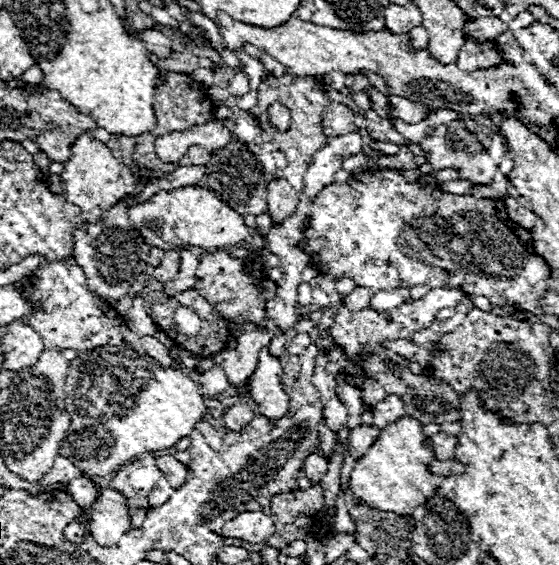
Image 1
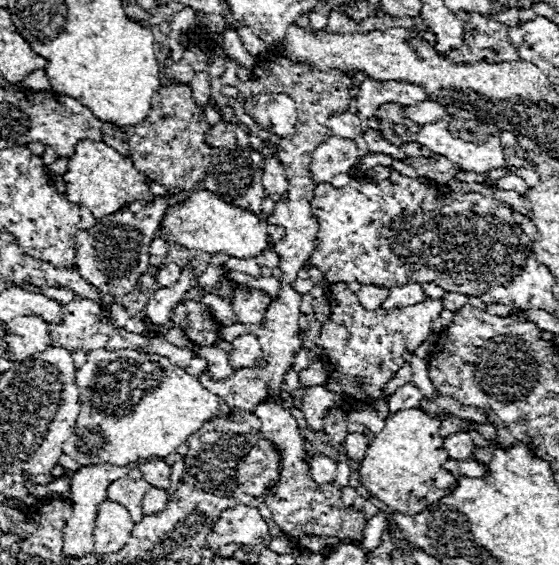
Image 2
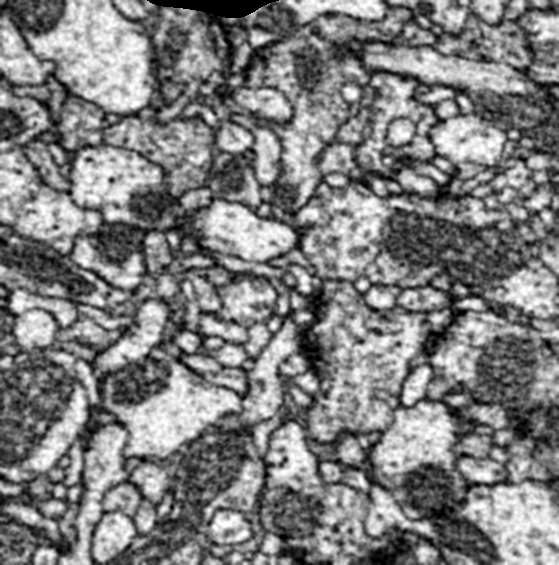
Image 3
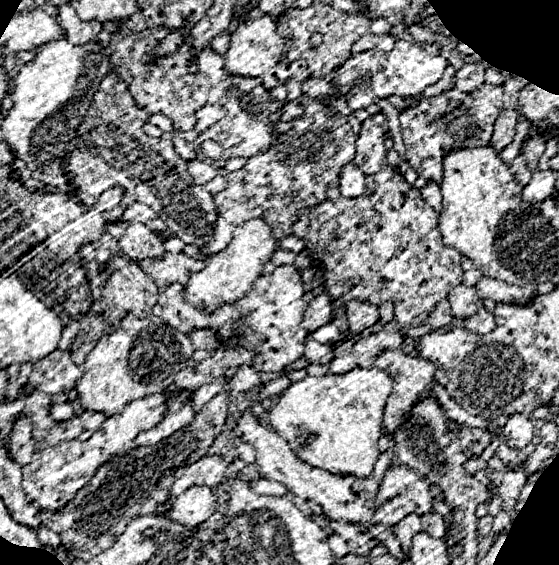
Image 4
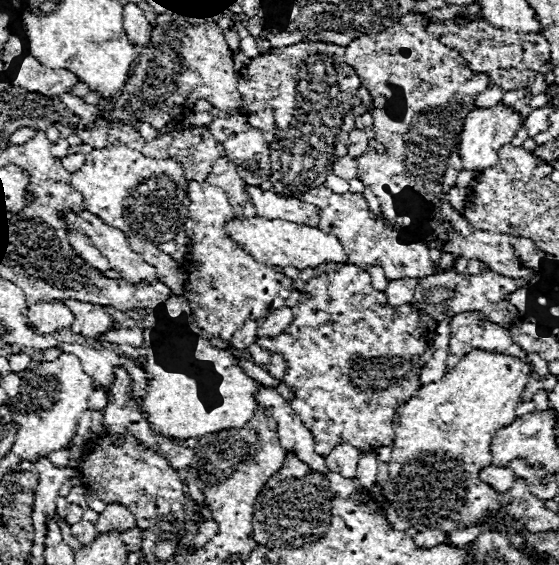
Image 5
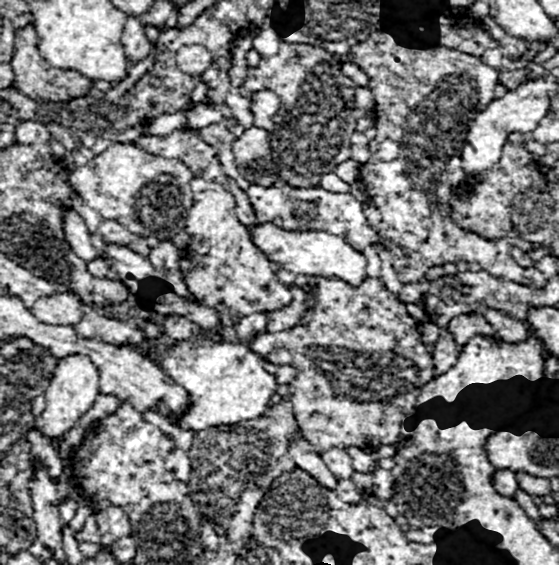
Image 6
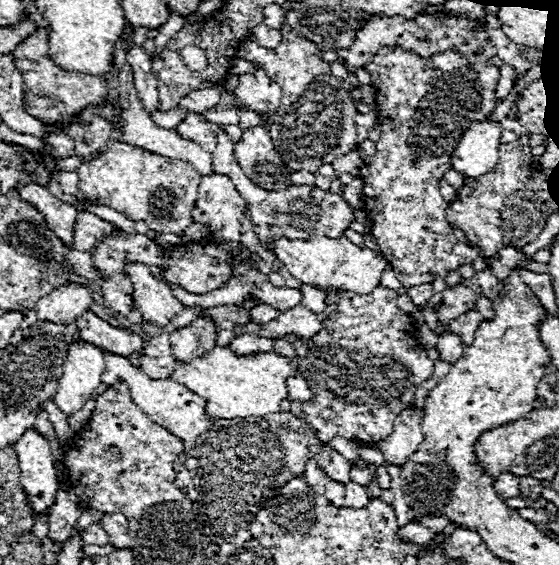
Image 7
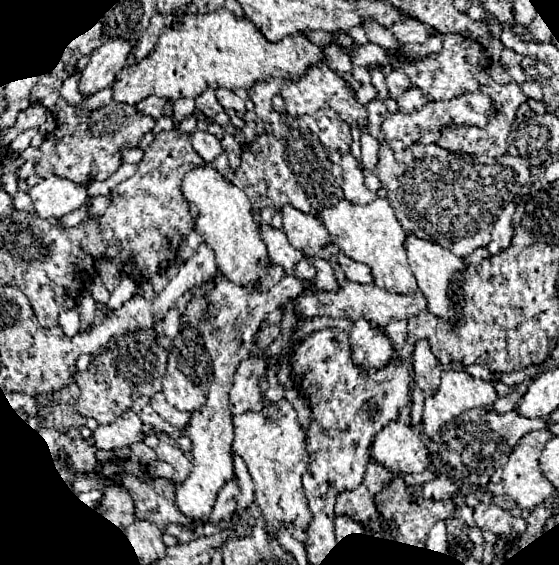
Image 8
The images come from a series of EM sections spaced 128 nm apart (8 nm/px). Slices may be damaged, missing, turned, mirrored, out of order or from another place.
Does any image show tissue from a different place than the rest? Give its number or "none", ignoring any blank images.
none

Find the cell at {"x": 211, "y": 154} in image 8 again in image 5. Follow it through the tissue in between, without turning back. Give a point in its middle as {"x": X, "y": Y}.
{"x": 400, "y": 292}

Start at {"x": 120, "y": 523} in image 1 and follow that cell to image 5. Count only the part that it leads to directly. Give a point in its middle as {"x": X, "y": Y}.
{"x": 101, "y": 563}

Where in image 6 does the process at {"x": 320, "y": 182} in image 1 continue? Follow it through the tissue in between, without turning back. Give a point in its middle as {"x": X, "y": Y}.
{"x": 350, "y": 172}

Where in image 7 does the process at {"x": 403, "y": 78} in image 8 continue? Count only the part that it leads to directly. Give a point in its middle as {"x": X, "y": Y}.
{"x": 357, "y": 497}

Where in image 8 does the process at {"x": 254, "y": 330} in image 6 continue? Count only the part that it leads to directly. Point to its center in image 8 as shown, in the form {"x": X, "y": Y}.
{"x": 304, "y": 267}

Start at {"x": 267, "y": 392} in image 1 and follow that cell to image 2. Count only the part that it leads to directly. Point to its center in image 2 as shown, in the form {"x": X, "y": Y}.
{"x": 313, "y": 514}

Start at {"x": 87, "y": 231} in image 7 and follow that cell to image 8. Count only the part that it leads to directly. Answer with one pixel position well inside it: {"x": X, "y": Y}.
{"x": 359, "y": 502}

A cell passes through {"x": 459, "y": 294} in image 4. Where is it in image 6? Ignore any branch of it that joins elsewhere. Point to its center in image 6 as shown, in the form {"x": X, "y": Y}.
{"x": 340, "y": 464}

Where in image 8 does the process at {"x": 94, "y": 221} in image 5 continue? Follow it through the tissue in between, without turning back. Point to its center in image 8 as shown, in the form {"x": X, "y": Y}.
{"x": 370, "y": 343}

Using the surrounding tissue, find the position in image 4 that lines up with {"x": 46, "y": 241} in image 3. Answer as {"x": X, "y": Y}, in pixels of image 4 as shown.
{"x": 124, "y": 463}

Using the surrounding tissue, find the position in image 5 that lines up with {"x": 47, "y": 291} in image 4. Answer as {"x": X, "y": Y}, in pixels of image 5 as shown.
{"x": 147, "y": 80}

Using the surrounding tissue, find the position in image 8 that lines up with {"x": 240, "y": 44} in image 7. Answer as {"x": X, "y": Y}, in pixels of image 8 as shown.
{"x": 110, "y": 453}

